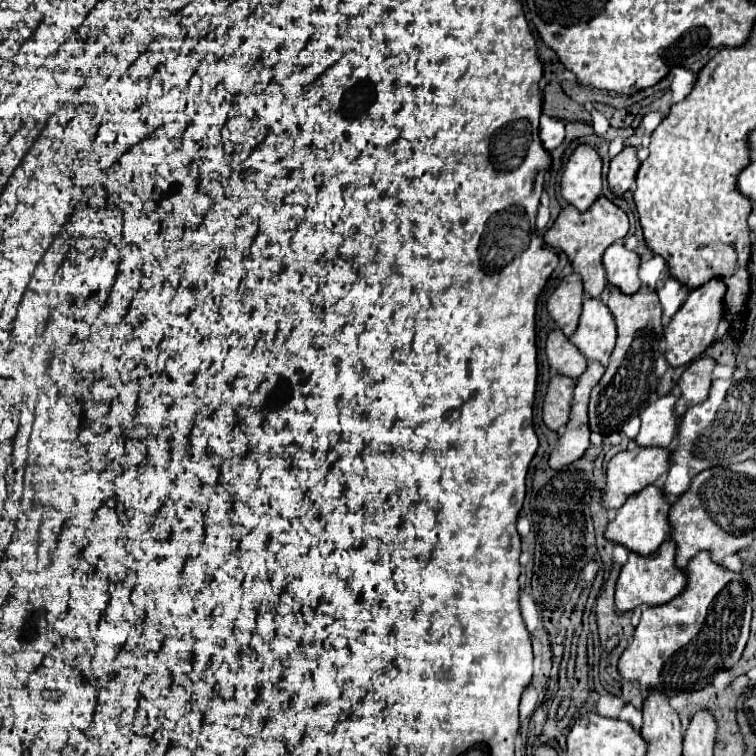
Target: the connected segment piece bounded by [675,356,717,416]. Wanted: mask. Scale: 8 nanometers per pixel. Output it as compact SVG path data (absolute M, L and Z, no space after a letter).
M701 356L697 360L693 360L687 370L683 372L681 380L679 380L679 388L681 388L681 396L677 400L675 406L675 414L683 416L687 412L689 406L699 404L703 400L707 400L709 390L711 390L711 374L715 368L715 360L709 356Z

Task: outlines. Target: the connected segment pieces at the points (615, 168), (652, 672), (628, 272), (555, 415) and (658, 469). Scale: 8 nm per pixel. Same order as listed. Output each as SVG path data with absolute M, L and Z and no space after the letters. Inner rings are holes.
M625 146L609 164L609 188L615 194L625 194L627 190L631 190L639 166L641 162L637 160L637 150L633 146Z
M699 552L687 566L687 588L661 606L641 606L643 614L633 642L619 658L619 674L639 680L643 690L657 688L669 696L701 690L711 678L731 668L743 654L751 624L751 592L737 572L713 562L711 552Z
M611 244L603 254L603 264L611 286L619 286L625 294L635 294L641 288L641 258L635 250L625 248L623 244Z
M555 374L549 382L547 396L543 402L543 422L551 430L563 430L569 422L569 412L573 404L575 380L563 374Z
M635 446L635 448L615 454L607 466L607 486L605 486L605 494L603 494L603 506L621 508L629 496L641 492L645 486L649 486L649 484L657 482L661 476L665 476L669 472L669 464L671 464L671 450L659 448L659 446L649 446L649 448Z

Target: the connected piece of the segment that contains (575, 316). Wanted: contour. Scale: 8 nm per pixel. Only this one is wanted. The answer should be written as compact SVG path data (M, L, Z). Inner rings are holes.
M569 274L561 280L557 290L547 300L547 310L551 318L567 336L571 336L579 326L583 296L585 296L585 290L583 290L581 276Z

